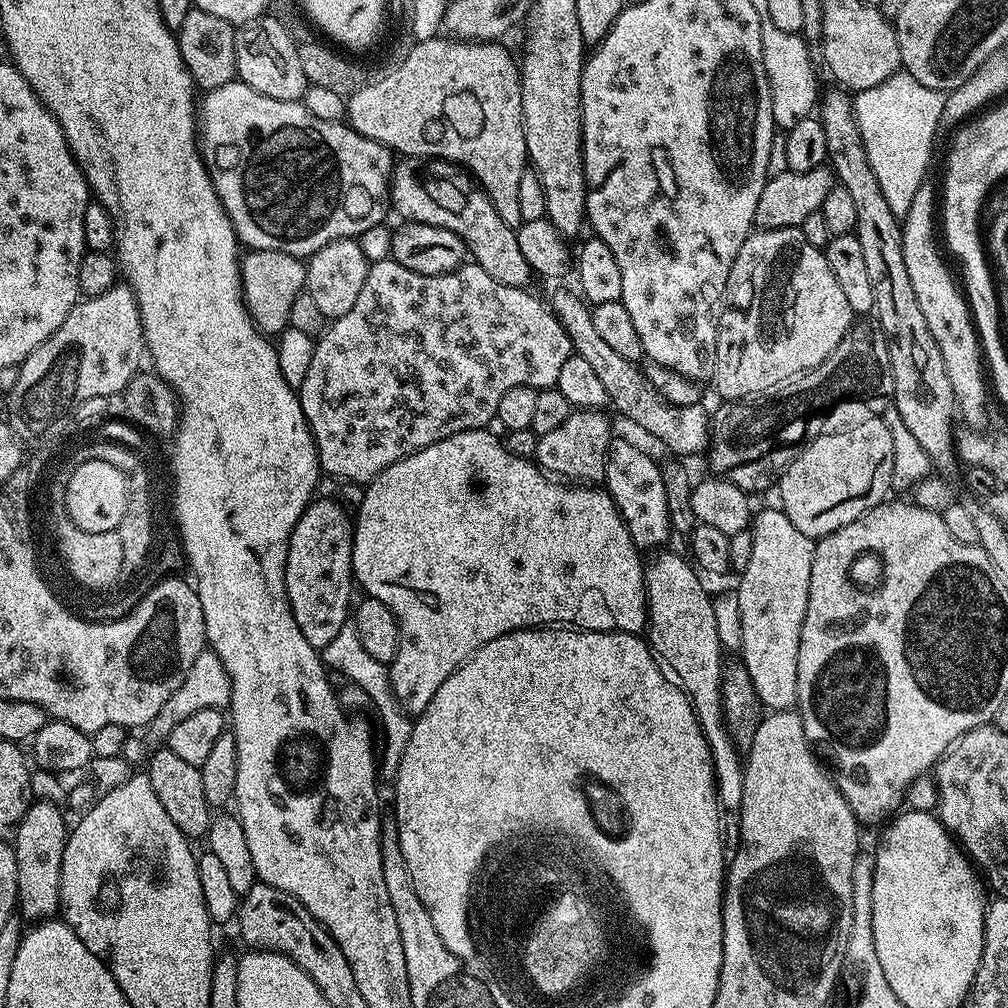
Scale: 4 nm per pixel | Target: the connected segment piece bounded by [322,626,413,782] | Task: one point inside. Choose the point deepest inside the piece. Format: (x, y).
(345, 654)

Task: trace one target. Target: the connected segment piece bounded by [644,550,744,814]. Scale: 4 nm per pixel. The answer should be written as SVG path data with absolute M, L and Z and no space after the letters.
M660 550L644 570L644 589L648 599L646 639L652 655L661 669L683 690L692 701L692 709L700 719L700 728L712 755L712 768L716 771L716 798L725 813L739 813L744 785L744 760L741 749L732 743L728 727L724 724L722 706L722 670L725 653L718 638L718 625L714 619L713 597L704 589L701 573L687 559L676 552Z

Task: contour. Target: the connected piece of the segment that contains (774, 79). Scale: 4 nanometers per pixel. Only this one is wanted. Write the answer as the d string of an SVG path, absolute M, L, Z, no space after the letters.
M761 19L762 62L766 62L766 78L770 82L770 106L774 110L777 129L787 130L802 118L813 115L818 104L816 68L811 51L800 32L778 30L774 22Z

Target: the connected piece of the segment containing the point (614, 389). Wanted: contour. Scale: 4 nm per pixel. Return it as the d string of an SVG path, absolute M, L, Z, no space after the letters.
M575 291L556 292L550 299L552 313L566 330L575 355L586 358L586 362L594 370L594 375L602 381L606 389L608 403L617 408L632 424L637 424L644 432L649 432L664 448L669 448L676 458L692 456L695 452L703 453L710 443L710 412L704 409L700 402L695 404L671 404L662 398L650 386L644 376L643 367L639 363L622 358L615 350L610 350L609 344L601 339L594 326L593 309Z

